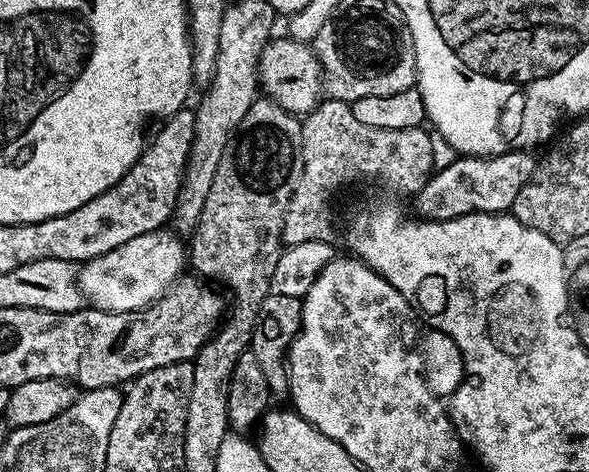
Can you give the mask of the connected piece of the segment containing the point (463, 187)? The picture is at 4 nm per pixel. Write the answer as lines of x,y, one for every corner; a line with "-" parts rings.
514,149
508,153
497,153
489,157
477,157
474,155
459,155
447,166
436,168
430,179
421,187
421,191
414,194
414,212
420,218
429,221
448,221
457,219
461,215
470,213
507,213
513,207
517,195
521,195
521,189
529,183
537,164
534,152
525,149

